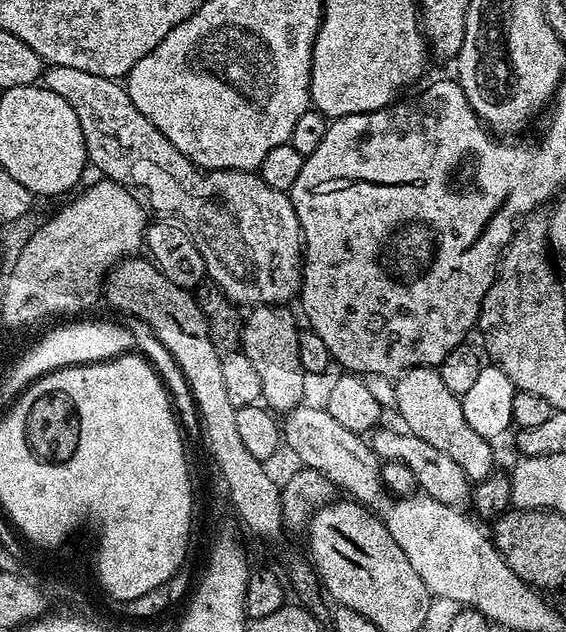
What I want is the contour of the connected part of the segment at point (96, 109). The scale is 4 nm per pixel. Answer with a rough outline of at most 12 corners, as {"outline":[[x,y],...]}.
{"outline":[[48,66],[89,163],[172,222],[240,308],[299,295],[300,221],[202,170],[117,79]]}

